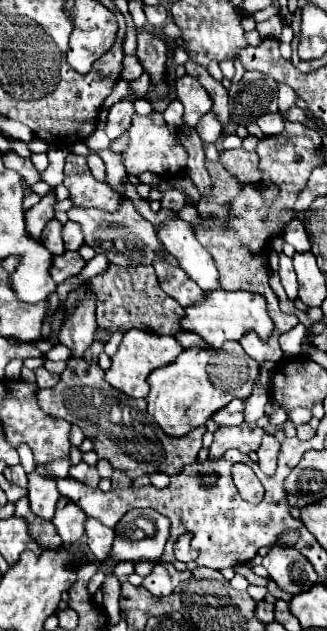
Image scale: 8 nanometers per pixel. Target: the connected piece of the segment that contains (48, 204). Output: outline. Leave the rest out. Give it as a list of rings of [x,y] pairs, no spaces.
[[[54,189],[42,197],[32,209],[26,211],[26,229],[32,233],[32,237],[38,241],[42,229],[50,219],[54,219],[54,205],[56,205],[56,193]]]

